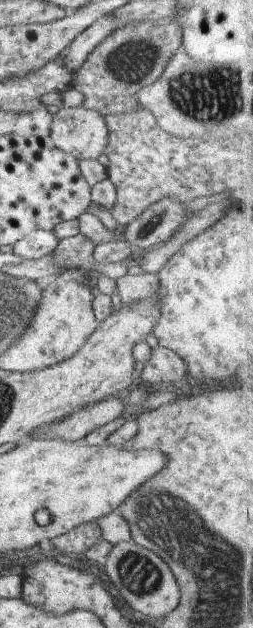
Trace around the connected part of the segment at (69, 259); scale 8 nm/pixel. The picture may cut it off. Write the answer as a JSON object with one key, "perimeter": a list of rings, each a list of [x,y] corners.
{"perimeter":[[[81,234],[58,240],[51,253],[52,263],[61,270],[80,269],[87,271],[88,258],[95,246]]]}

